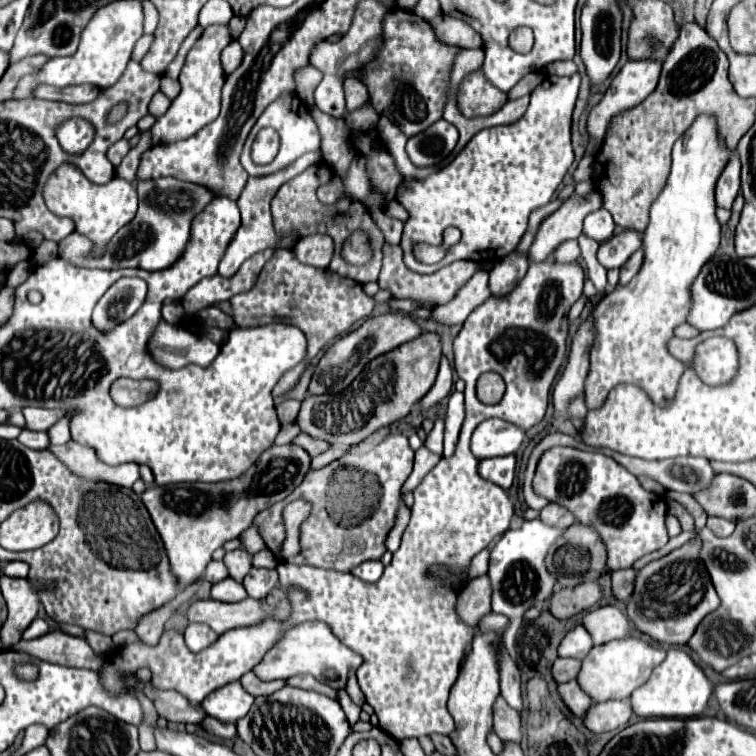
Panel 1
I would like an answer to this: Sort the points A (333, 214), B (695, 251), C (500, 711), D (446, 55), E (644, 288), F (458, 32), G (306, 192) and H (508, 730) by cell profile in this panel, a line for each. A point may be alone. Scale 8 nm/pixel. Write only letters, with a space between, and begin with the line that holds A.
A G
B E
C H
D
F

